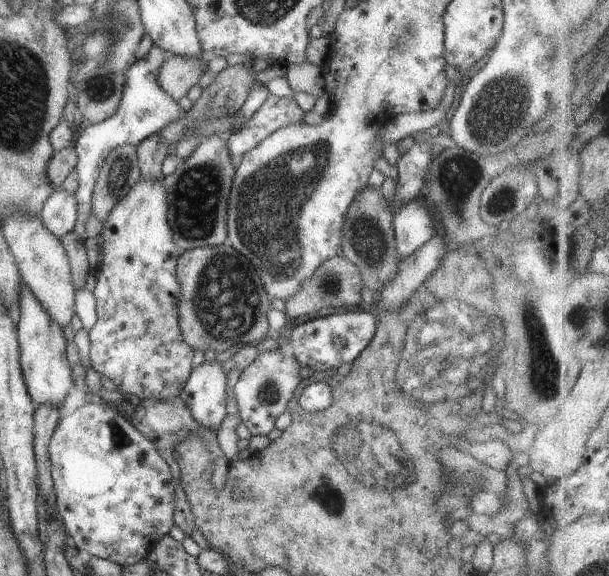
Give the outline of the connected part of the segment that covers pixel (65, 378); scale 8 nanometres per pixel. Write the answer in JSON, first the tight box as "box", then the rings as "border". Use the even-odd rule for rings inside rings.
{"box":[16,281,74,407],"border":[[[21,281],[19,287],[19,318],[16,322],[18,330],[18,345],[20,349],[20,365],[23,381],[33,403],[39,405],[53,405],[63,407],[69,392],[74,390],[71,366],[65,356],[66,339],[63,328],[51,321],[47,311],[35,299],[31,289]]]}

